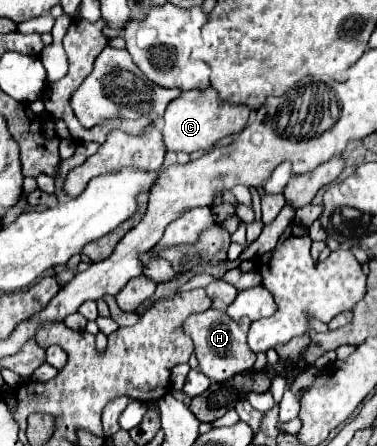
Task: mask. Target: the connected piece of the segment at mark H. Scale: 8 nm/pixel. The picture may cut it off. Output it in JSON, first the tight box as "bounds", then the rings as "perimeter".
{"bounds":[183,307,255,383],"perimeter":[[[213,307],[203,313],[189,315],[183,325],[183,333],[191,337],[195,343],[195,357],[199,361],[199,371],[205,373],[211,381],[221,383],[241,371],[251,369],[255,365],[255,351],[251,351],[247,345],[249,325],[251,321],[247,317],[235,321],[225,311],[217,311]]]}

